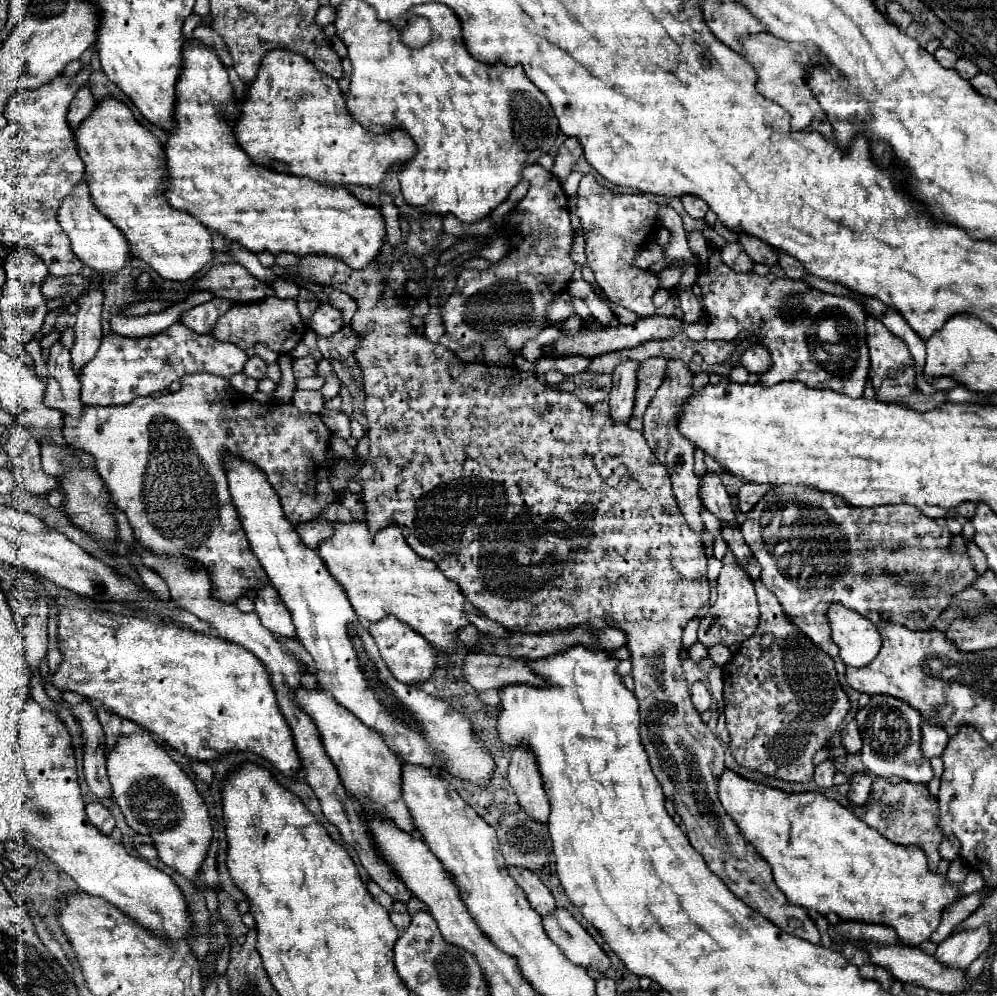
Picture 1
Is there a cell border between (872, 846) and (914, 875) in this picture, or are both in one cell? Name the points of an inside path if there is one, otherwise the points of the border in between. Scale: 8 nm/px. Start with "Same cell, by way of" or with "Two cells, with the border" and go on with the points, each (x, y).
Same cell, by way of (889, 863), (901, 869)

